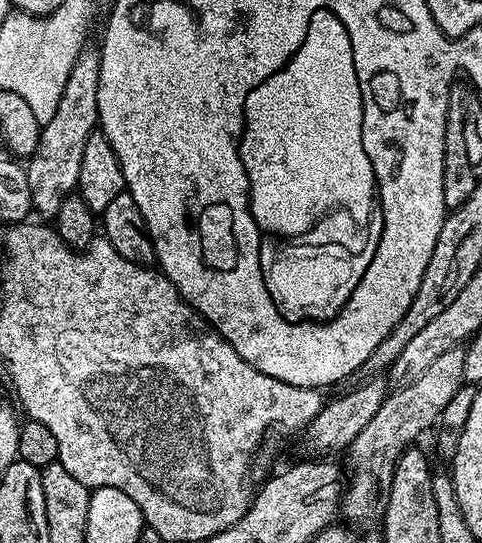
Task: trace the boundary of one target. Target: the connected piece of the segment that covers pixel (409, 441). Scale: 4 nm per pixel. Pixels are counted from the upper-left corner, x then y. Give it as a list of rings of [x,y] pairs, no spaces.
[[[461,346],[448,349],[448,353],[440,353],[440,357],[436,357],[436,361],[432,361],[432,365],[428,365],[428,369],[424,369],[424,373],[416,377],[416,381],[412,381],[410,385],[393,388],[380,405],[380,409],[376,409],[376,417],[372,417],[372,421],[368,421],[368,425],[364,425],[364,429],[360,429],[360,433],[352,440],[348,448],[350,473],[348,469],[348,482],[345,484],[340,500],[340,515],[341,518],[343,515],[347,519],[343,519],[347,524],[362,525],[358,523],[366,523],[369,519],[375,520],[379,516],[386,502],[386,494],[390,492],[398,458],[407,447],[419,442],[418,438],[421,437],[422,431],[428,430],[430,426],[433,428],[441,420],[444,405],[452,401],[456,389],[464,386],[465,356],[465,350]]]

